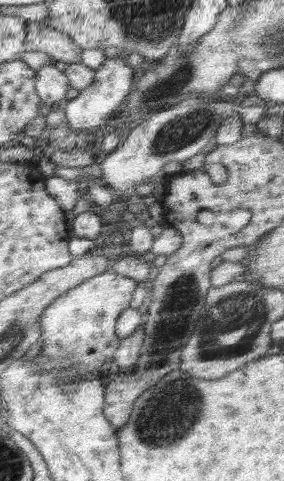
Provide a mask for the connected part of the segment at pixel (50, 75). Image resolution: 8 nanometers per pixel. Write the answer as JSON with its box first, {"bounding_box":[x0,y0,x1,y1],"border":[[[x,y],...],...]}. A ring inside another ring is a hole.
{"bounding_box":[37,62,70,106],"border":[[[47,62],[37,73],[38,94],[43,104],[49,106],[61,104],[70,87],[67,75],[61,72],[53,62]]]}

